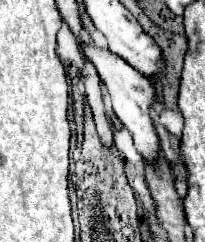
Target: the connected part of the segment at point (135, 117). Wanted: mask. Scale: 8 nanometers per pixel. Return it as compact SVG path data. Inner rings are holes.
M83 40L81 48L83 48L85 58L95 66L95 70L99 74L105 106L112 106L117 118L133 134L135 148L139 150L139 154L145 160L153 162L159 156L161 148L159 148L159 136L157 136L153 120L149 116L149 106L155 102L155 92L153 92L151 82L145 80L145 76L141 76L141 72L131 68L129 62L125 62L121 56L115 56L109 48L101 48L101 46L97 46L95 42L89 42L89 40Z

